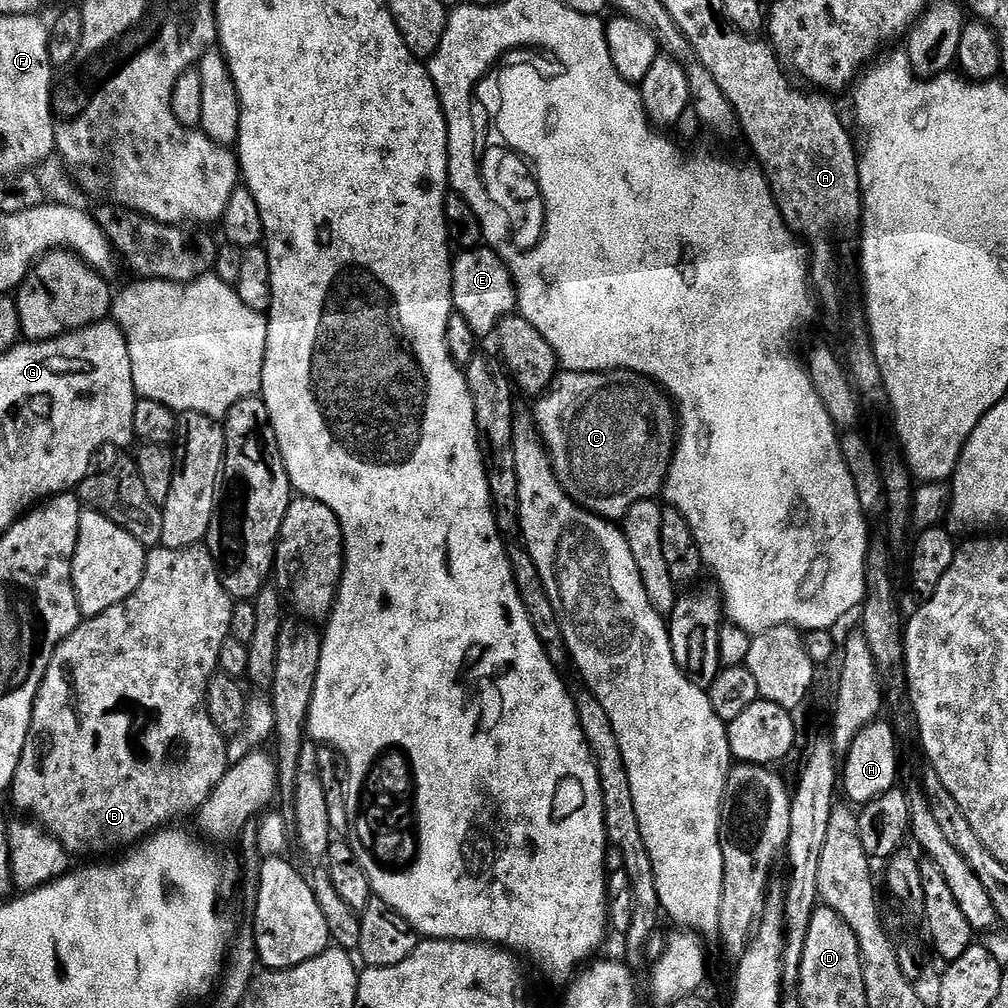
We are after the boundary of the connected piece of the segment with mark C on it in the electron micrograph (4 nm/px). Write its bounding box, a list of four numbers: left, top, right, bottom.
[534,371,662,518]

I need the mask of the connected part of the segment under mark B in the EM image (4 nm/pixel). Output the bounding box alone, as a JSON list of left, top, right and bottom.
[10,546,234,858]

